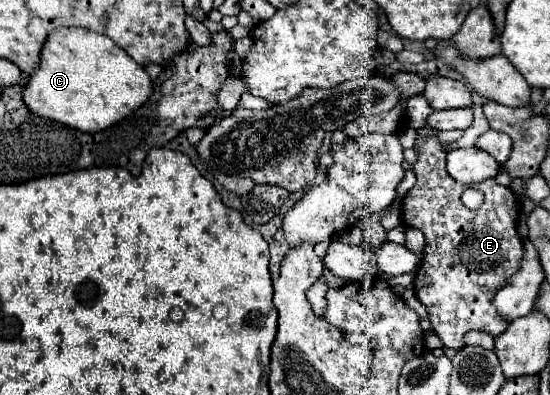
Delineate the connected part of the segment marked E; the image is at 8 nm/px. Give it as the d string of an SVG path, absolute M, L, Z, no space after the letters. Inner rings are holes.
M418 138L418 160L414 164L416 184L404 198L402 218L406 226L420 228L426 236L424 258L414 276L414 288L418 300L428 308L432 328L446 348L460 350L464 346L464 334L468 330L484 330L498 336L506 330L506 322L494 314L490 306L494 294L506 286L508 278L520 268L524 246L516 234L519 218L518 206L510 188L496 184L496 180L484 180L474 184L484 192L486 200L478 210L470 210L460 202L466 186L456 182L446 170L444 144L432 138ZM462 270L474 270L470 274L470 292L462 292Z

